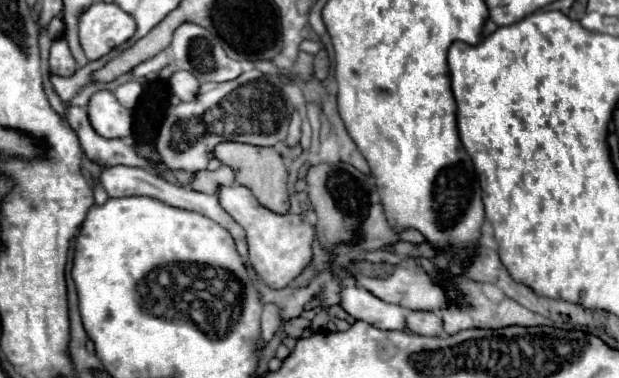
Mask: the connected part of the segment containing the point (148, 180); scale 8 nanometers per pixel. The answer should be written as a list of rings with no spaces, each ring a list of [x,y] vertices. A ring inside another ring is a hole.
[[[118,165],[118,167],[110,167],[110,169],[102,169],[102,175],[100,175],[100,183],[102,187],[106,189],[108,197],[128,197],[128,195],[148,195],[148,197],[156,197],[172,207],[180,207],[180,209],[188,209],[188,211],[198,211],[206,217],[210,217],[212,221],[216,221],[218,225],[222,225],[224,229],[230,231],[230,235],[234,237],[236,245],[240,243],[240,253],[246,257],[246,239],[244,239],[244,233],[242,233],[242,241],[240,241],[240,225],[222,209],[220,201],[216,195],[206,195],[206,193],[198,193],[190,187],[180,187],[180,185],[174,185],[146,169],[140,169],[140,167],[124,167],[124,165]]]

